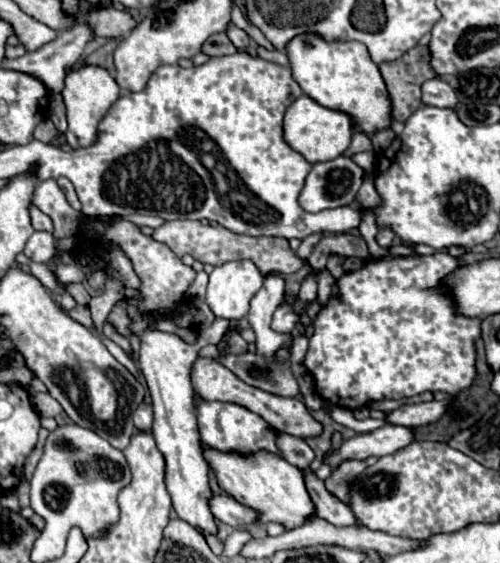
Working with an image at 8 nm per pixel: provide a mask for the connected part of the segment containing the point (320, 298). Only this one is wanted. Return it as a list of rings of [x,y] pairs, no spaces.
[[[324,269],[320,273],[318,278],[317,301],[321,307],[325,305],[329,299],[333,281],[334,278],[327,269]]]

